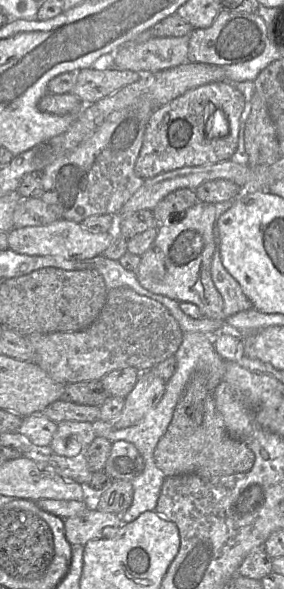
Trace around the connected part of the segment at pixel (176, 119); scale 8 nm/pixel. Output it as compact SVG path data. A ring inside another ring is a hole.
M230 82L206 84L187 91L169 103L159 107L150 117L143 143L135 163L135 173L142 179L183 167L210 165L230 160L239 143L239 130L248 115L248 103L243 94ZM205 104L213 104L221 110L229 124L229 133L219 139L208 139L205 125L210 114Z

